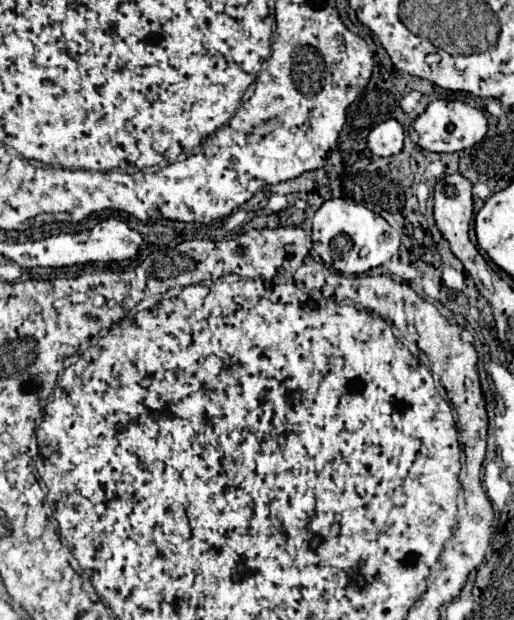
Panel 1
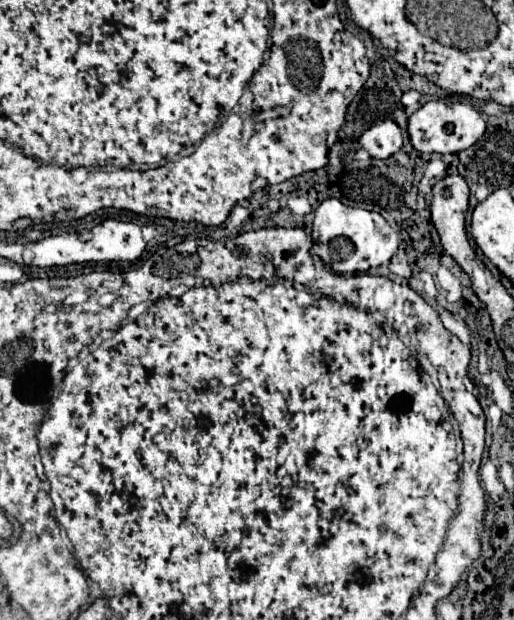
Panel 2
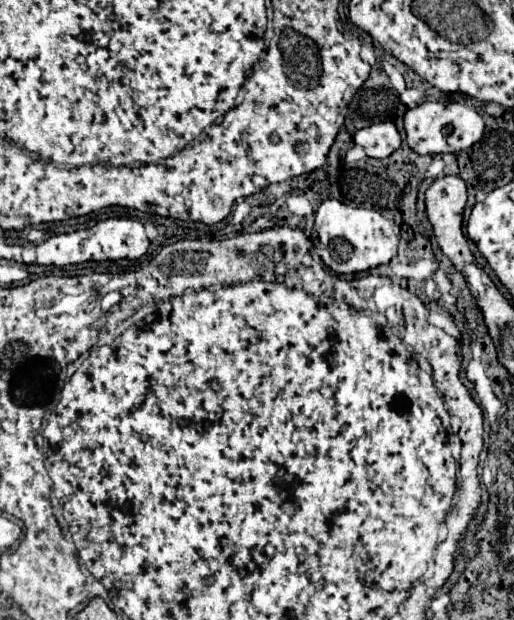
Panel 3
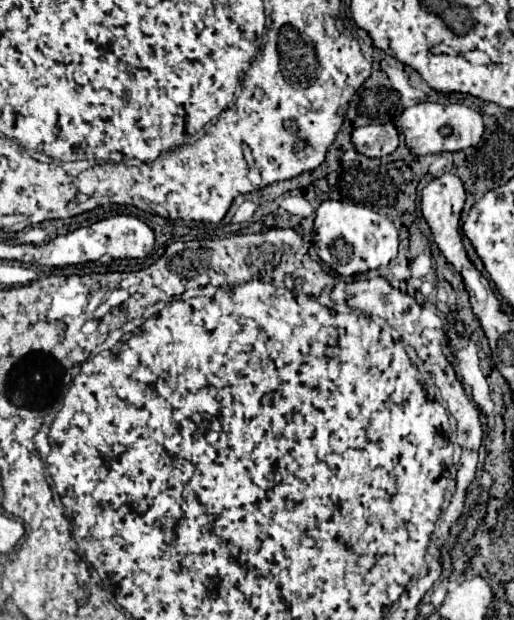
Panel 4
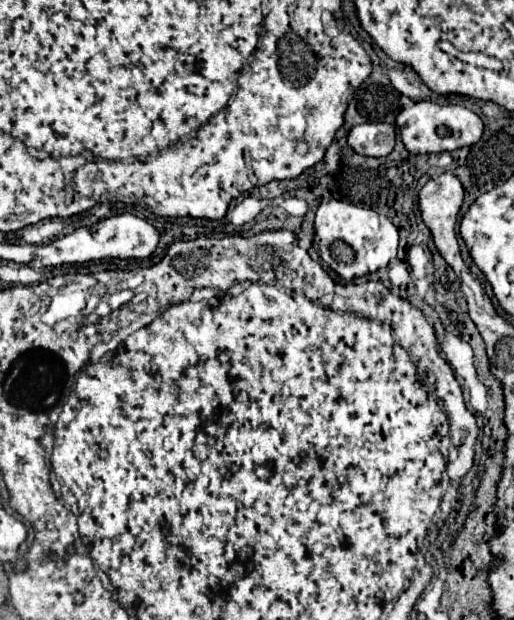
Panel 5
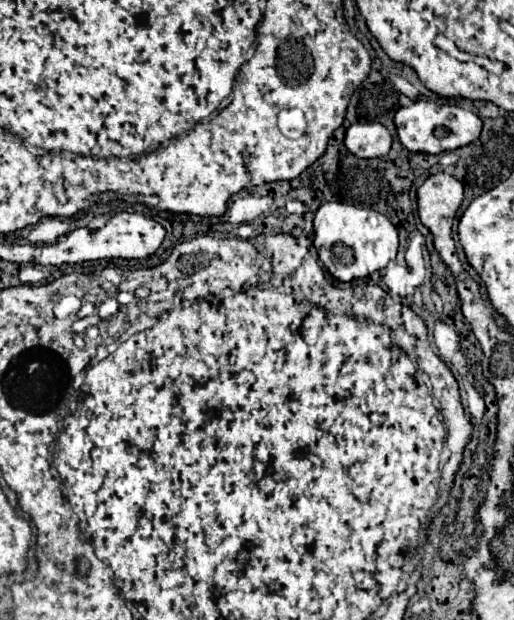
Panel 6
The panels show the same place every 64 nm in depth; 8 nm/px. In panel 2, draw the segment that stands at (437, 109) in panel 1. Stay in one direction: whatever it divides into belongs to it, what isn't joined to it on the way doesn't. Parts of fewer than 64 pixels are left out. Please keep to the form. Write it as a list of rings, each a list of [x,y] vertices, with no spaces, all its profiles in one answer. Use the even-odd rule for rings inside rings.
[[[440,100],[426,102],[422,108],[418,108],[414,114],[408,118],[408,136],[410,144],[418,152],[438,152],[438,154],[454,154],[460,150],[470,148],[474,142],[482,138],[486,130],[486,122],[482,114],[468,104],[456,102],[456,104],[446,104]]]

